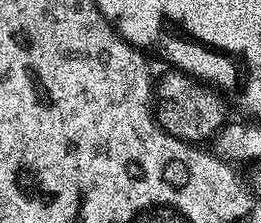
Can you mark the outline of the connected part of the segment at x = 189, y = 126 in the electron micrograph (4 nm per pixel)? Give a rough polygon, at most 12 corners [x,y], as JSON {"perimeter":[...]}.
{"perimeter":[[169,68],[155,114],[170,134],[205,144],[230,117],[226,95]]}

